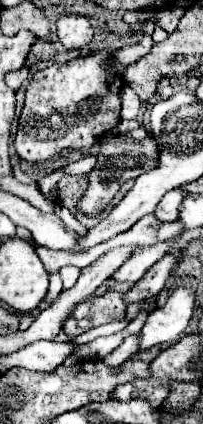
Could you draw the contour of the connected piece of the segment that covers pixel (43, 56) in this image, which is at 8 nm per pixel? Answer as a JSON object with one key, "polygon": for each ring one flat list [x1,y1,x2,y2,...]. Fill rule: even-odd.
{"polygon":[[36,40,32,44,32,50,28,54,28,60,26,60,26,66,34,66,38,62,50,62,50,60,56,60,58,56,58,50,54,48,54,44,50,42,44,42,44,40]]}

